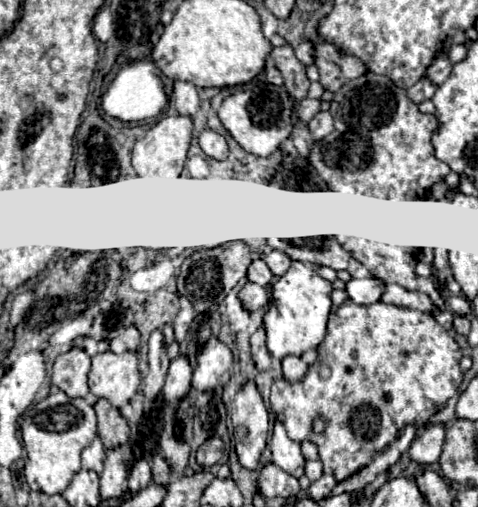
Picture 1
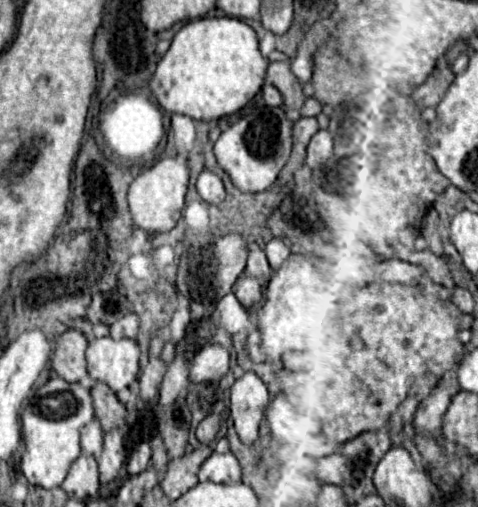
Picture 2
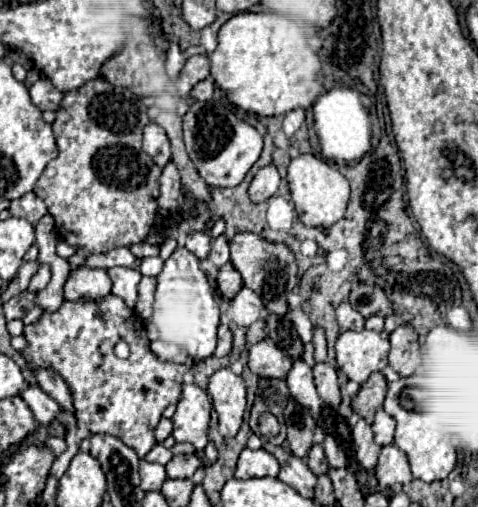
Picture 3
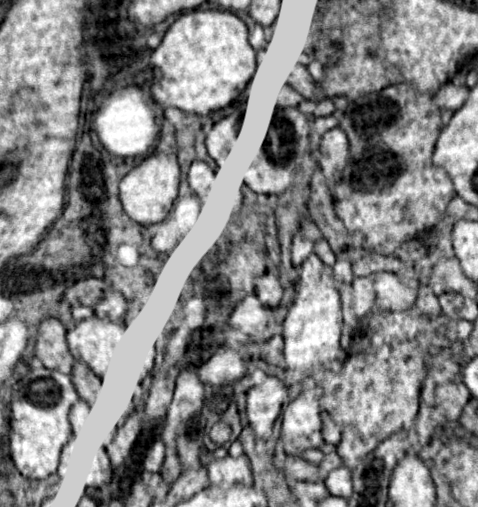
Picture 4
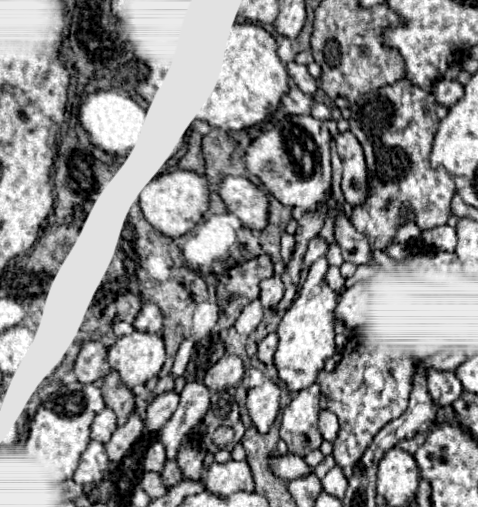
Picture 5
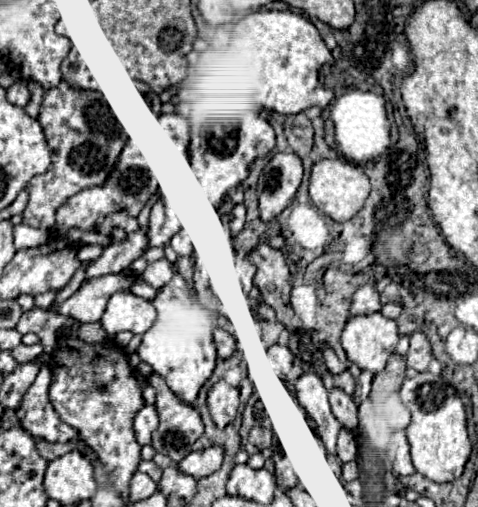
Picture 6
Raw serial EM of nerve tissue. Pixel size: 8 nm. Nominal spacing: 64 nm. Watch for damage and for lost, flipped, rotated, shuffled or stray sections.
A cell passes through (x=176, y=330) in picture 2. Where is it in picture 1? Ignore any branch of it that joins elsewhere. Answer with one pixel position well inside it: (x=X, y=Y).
(x=183, y=322)

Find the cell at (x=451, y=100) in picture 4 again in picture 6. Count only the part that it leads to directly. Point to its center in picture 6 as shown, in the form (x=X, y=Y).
(x=18, y=95)

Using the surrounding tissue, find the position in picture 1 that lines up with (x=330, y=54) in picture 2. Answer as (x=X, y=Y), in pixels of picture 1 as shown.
(x=332, y=41)

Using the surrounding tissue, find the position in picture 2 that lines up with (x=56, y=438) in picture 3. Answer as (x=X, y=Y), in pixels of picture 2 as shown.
(x=423, y=432)

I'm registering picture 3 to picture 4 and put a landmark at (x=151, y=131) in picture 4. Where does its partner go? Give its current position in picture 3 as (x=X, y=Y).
(x=318, y=134)

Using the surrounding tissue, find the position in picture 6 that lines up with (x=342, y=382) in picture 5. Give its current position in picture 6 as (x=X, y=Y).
(x=130, y=386)

